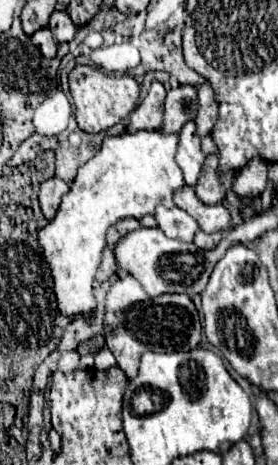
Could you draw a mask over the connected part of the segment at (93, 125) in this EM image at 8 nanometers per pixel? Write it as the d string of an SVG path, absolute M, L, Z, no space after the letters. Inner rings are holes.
M77 65L69 73L69 89L75 101L77 125L85 133L99 133L113 125L117 125L123 117L127 117L137 101L139 101L139 83L129 75L107 75L99 67Z

